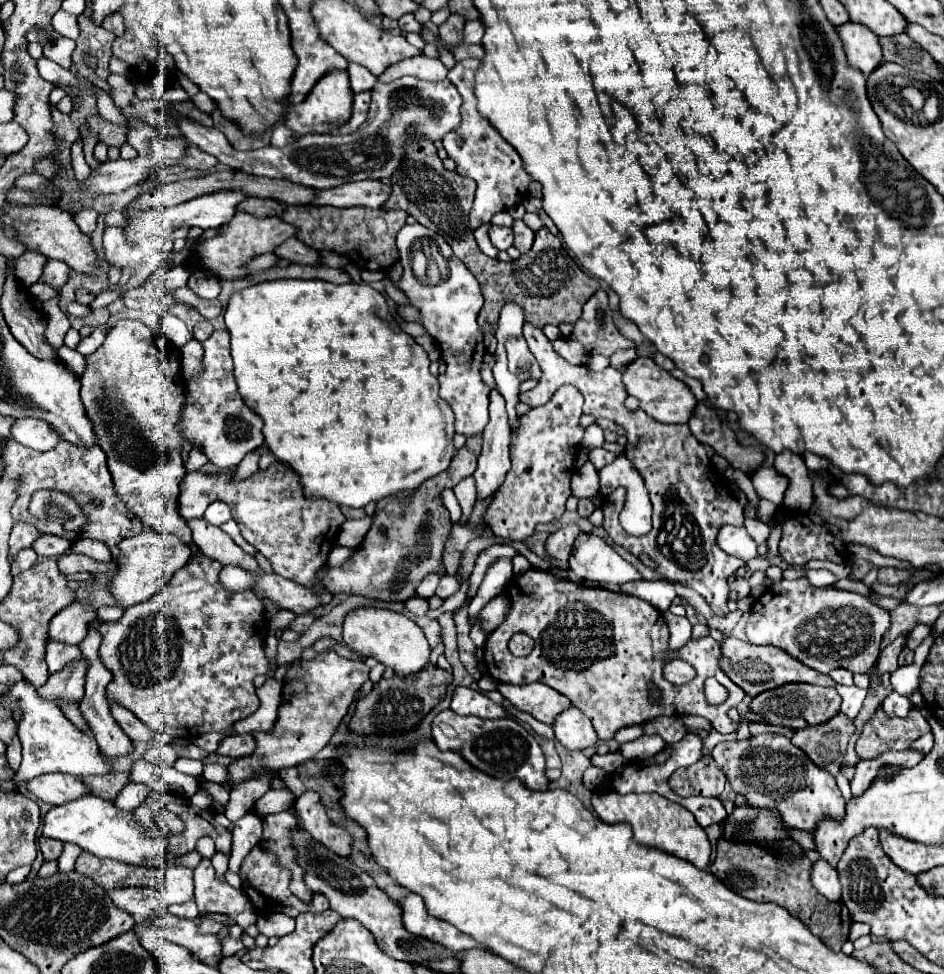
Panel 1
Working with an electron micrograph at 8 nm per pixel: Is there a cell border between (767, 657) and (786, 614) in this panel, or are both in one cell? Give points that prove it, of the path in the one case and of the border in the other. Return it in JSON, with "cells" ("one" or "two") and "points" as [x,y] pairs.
{"cells":"two","points":[[747,641],[750,642],[750,645],[772,646],[783,649],[787,654],[795,658],[796,661],[802,662],[805,666],[817,672],[829,675]]}

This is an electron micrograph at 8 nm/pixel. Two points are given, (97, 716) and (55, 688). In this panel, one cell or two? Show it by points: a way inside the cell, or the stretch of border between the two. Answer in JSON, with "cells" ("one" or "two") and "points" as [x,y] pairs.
{"cells":"two","points":[[79,705],[84,696],[86,682],[85,674],[87,673],[88,668],[86,658],[82,657]]}

